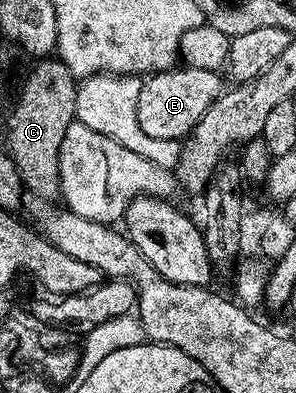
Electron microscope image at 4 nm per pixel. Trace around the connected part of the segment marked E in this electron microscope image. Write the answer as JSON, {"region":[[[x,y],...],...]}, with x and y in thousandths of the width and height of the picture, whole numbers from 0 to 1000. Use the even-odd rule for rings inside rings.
{"region":[[[625,163],[503,191],[473,224],[459,262],[459,298],[507,349],[530,356],[605,359],[662,326],[676,295],[757,237],[753,191],[730,178],[649,173]]]}

